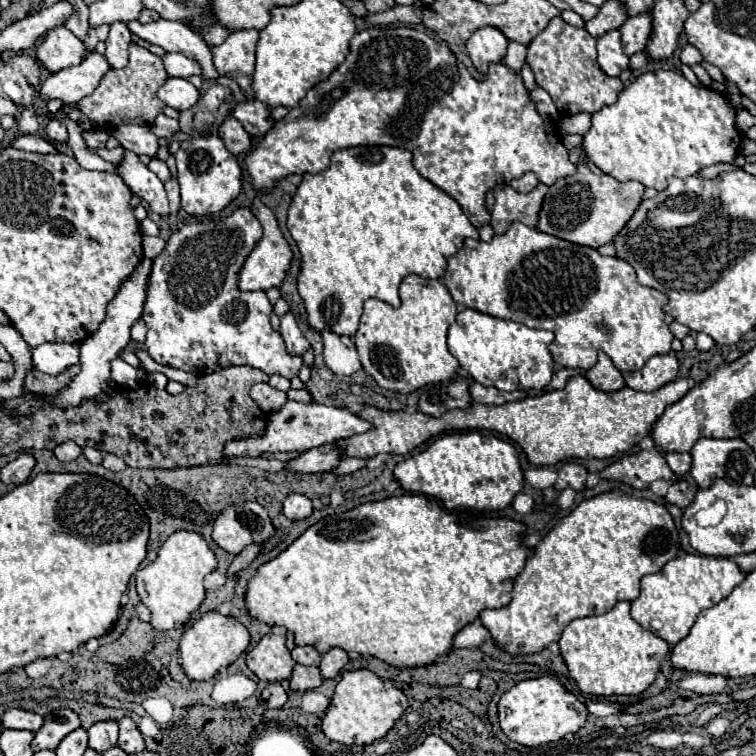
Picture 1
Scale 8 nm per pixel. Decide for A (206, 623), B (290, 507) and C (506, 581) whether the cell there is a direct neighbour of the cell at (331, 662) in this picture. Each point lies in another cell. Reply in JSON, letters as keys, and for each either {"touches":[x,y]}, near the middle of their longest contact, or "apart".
{"A":"apart","B":"apart","C":{"touches":[338,647]}}

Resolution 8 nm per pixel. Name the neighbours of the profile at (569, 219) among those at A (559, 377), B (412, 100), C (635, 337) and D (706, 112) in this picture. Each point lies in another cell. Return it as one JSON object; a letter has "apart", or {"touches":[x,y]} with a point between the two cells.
{"A":"apart","B":{"touches":[564,177]},"C":{"touches":[564,239]},"D":{"touches":[625,181]}}

